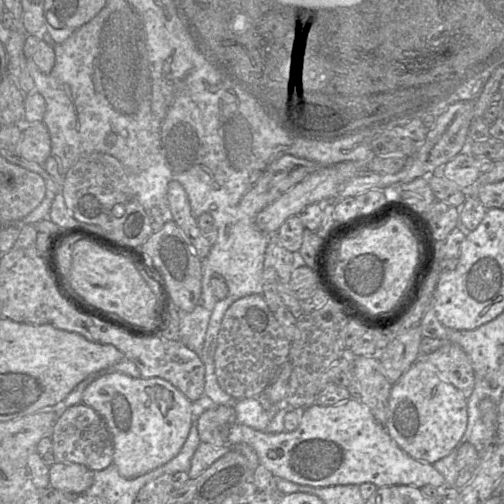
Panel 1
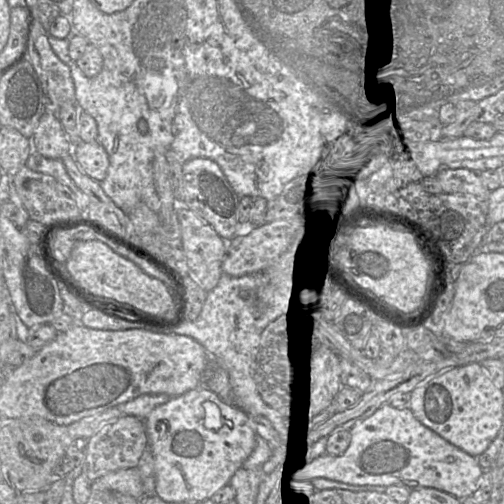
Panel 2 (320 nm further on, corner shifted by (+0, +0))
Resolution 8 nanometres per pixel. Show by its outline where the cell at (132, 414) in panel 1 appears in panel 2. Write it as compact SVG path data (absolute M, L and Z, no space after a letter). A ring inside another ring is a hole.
M204 386L171 397L168 402L156 407L144 422L148 448L155 462L155 496L165 502L198 503L211 499L220 489L229 485L232 476L242 467L256 445L255 433L249 425L249 415L235 405L222 401Z

